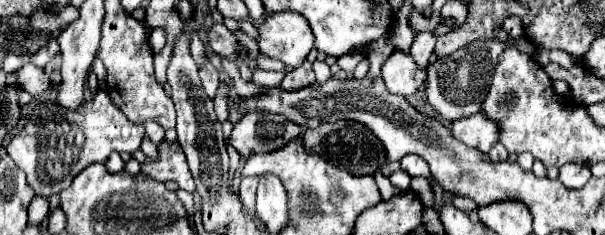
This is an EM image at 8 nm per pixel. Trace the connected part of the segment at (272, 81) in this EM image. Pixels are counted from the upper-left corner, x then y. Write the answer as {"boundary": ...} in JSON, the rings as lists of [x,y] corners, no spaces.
{"boundary":[[[265,71],[261,72],[261,79],[252,78],[251,82],[258,84],[259,86],[274,87],[279,86],[280,82],[285,76],[284,71]]]}

